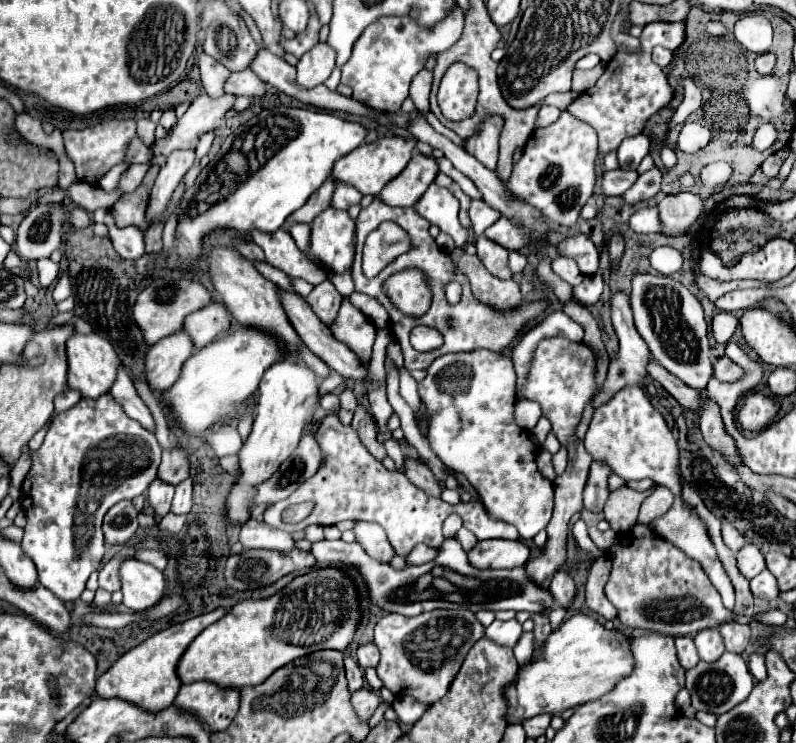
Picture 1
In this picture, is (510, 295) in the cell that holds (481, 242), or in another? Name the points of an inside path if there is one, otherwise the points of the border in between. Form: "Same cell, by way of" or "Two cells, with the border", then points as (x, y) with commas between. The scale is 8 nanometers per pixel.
Two cells, with the border (477, 254), (484, 267), (494, 277), (503, 280), (513, 280)

